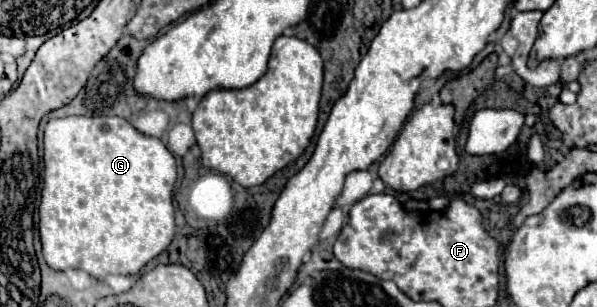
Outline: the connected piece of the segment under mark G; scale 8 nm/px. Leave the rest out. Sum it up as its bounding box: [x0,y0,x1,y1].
[39,116,177,280]

